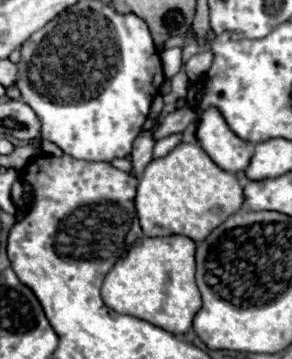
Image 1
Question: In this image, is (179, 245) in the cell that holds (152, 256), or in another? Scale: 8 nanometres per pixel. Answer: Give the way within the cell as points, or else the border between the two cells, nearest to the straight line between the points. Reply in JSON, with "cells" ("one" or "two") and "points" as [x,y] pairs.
{"cells":"one","points":[[181,254]]}

